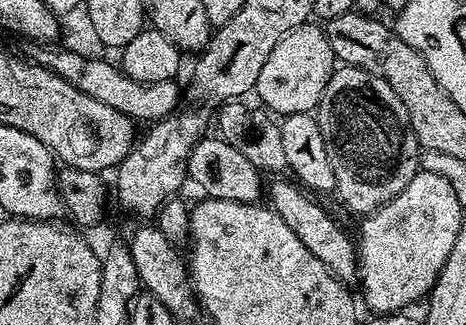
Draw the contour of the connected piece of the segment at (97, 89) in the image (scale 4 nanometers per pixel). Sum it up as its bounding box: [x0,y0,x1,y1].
[47,50,183,124]

